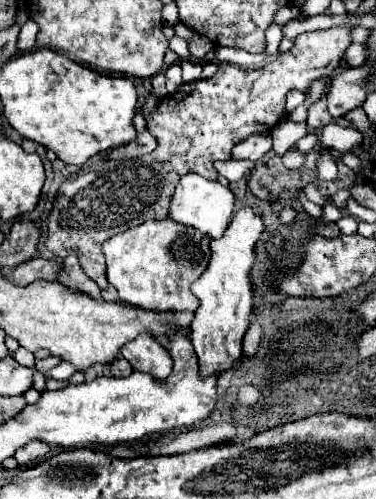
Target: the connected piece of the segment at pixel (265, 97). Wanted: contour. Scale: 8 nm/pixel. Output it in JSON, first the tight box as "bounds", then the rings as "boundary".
{"bounds":[46,27,350,289],"boundary":[[[332,27],[326,31],[302,33],[296,37],[296,45],[290,51],[274,57],[274,61],[270,61],[262,69],[238,69],[238,67],[222,65],[214,77],[184,83],[176,93],[160,99],[156,113],[146,117],[148,131],[158,139],[158,147],[154,149],[154,153],[136,159],[124,159],[124,161],[90,163],[80,171],[72,173],[60,185],[52,211],[46,221],[48,251],[52,251],[52,255],[60,261],[66,259],[70,253],[76,253],[86,275],[104,289],[108,281],[106,281],[102,243],[114,237],[116,233],[132,229],[148,219],[168,219],[174,187],[178,185],[184,173],[198,173],[210,181],[216,181],[216,169],[212,163],[216,159],[230,159],[230,149],[244,137],[254,133],[270,133],[270,129],[274,129],[274,125],[286,117],[286,109],[284,109],[286,93],[290,89],[308,93],[312,81],[334,75],[334,69],[340,65],[348,45],[350,45],[350,27]]]}

